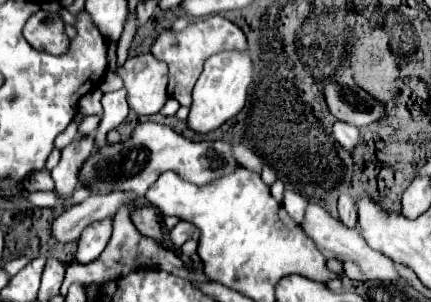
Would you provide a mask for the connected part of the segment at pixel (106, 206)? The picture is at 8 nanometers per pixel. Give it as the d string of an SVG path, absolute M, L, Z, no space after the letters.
M110 192L106 196L94 194L88 200L64 210L52 224L52 236L56 242L62 244L76 242L84 226L88 226L94 220L114 216L122 204L134 204L134 196L128 192Z

